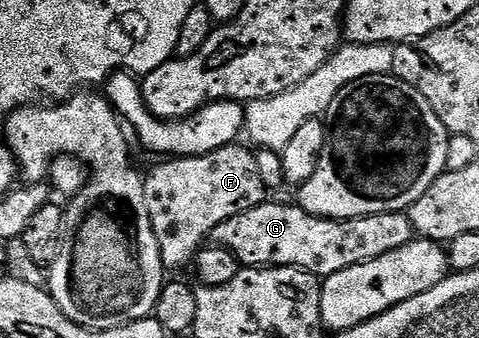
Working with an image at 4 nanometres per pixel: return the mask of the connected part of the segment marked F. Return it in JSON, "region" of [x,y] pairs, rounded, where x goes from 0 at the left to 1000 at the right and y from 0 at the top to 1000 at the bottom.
{"region":[[[489,420],[422,462],[344,467],[307,509],[307,633],[315,645],[315,680],[324,680],[347,796],[401,784],[457,657],[555,601],[557,536],[549,515],[541,515],[537,450],[505,426]]]}

